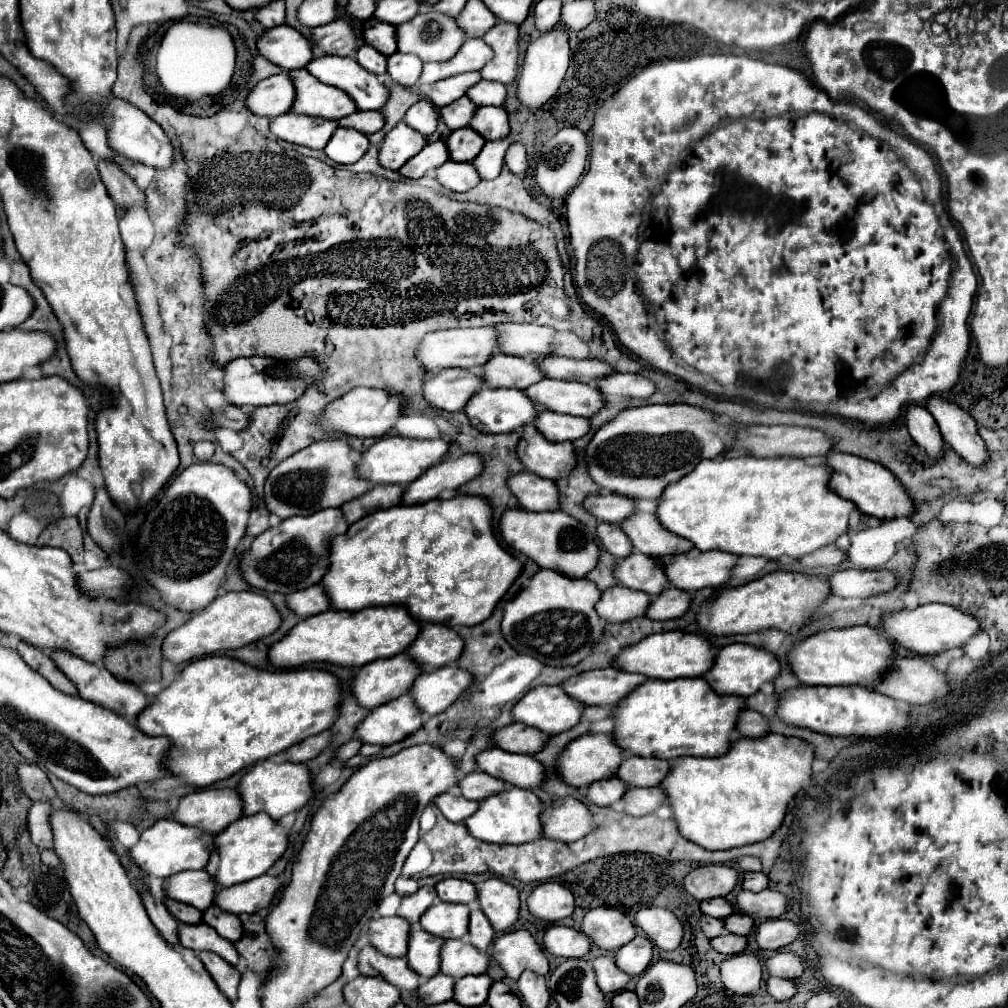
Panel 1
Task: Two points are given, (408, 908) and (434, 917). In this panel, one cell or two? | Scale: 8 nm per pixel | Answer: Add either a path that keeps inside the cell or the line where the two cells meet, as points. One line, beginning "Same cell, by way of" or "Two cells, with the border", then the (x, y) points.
Two cells, with the border (419, 926), (419, 922), (422, 918), (422, 915), (432, 905), (437, 904), (438, 901)

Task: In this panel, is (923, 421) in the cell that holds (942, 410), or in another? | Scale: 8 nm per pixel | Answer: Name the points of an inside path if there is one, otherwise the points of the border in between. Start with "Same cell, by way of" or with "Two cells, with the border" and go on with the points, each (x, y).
Two cells, with the border (927, 407), (928, 411), (930, 411), (930, 413), (934, 416), (936, 423), (938, 423), (938, 427), (940, 428), (946, 447)

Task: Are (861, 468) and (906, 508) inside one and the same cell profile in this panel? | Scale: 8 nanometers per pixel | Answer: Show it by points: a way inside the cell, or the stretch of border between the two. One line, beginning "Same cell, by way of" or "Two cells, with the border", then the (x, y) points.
Same cell, by way of (869, 471)

